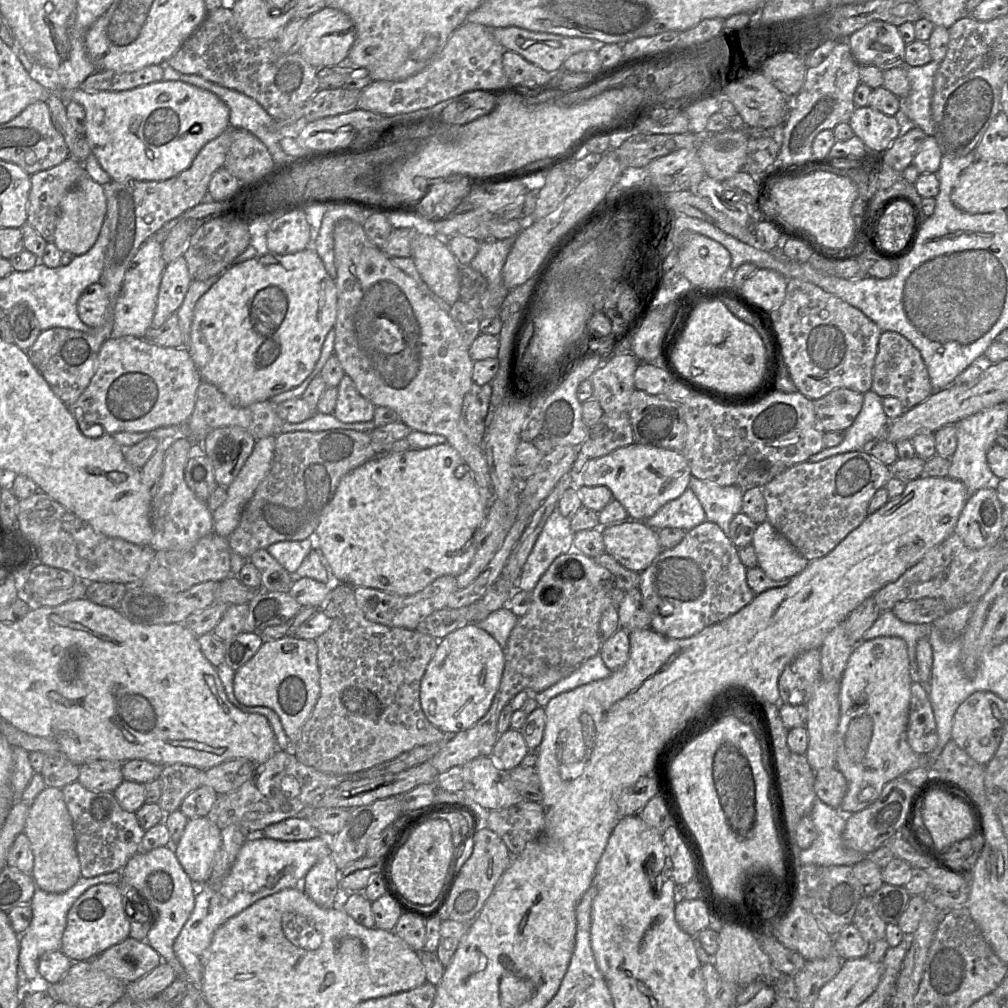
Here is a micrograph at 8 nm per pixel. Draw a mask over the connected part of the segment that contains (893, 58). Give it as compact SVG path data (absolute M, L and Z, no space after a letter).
M879 20L872 21L854 32L847 39L840 40L848 42L851 53L860 66L875 66L882 71L907 66L904 61L906 44L903 42L898 28L892 24Z

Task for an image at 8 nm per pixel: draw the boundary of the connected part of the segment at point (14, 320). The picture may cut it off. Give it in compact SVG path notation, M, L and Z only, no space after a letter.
M18 303L5 312L13 343L21 350L27 351L41 333L32 309L27 304Z

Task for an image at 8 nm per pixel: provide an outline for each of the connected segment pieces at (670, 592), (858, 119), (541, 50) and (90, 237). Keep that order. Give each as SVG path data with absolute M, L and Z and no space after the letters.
M709 521L687 531L677 546L663 549L651 565L640 573L639 590L644 606L651 616L650 629L669 638L689 638L748 605L755 594L747 584L747 568L741 562L737 550L722 529Z
M869 106L856 107L848 123L871 157L880 156L903 132L896 116L887 116Z
M517 26L495 27L493 36L507 49L554 74L574 53L595 50L605 44L585 37L534 32Z
M88 176L82 177L60 202L54 244L61 252L71 252L74 256L85 254L97 240L106 211L104 187Z

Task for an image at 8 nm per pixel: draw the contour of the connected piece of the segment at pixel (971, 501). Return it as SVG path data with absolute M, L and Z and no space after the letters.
M994 486L981 488L967 499L955 533L971 549L993 545L1001 539L1002 512Z

